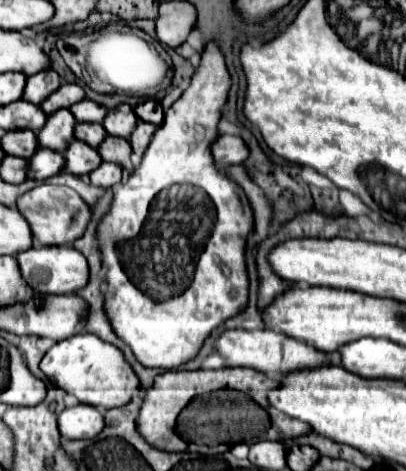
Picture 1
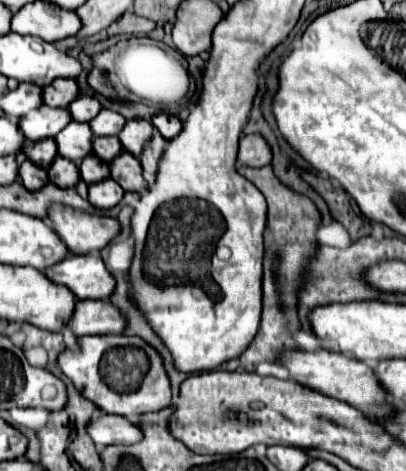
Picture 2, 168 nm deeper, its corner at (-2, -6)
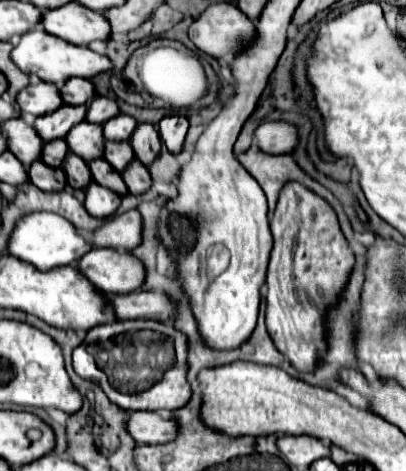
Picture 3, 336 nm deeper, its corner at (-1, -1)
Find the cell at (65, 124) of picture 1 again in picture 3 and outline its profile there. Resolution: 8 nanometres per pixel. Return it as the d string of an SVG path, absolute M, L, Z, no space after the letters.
M81 122L81 124L77 124L67 134L65 140L69 144L69 150L73 154L85 158L85 162L103 158L103 152L105 152L105 136L101 134L101 126L97 126L97 124Z

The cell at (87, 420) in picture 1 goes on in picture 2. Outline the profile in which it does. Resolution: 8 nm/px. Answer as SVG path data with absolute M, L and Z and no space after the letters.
M102 415L98 419L90 419L86 433L90 435L98 451L102 451L106 445L138 443L142 437L140 429L122 415Z

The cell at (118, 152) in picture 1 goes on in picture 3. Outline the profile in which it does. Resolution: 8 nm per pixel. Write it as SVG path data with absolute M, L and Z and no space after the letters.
M133 160L123 172L121 172L127 188L131 194L143 194L151 188L151 174L149 170L139 162L139 160Z

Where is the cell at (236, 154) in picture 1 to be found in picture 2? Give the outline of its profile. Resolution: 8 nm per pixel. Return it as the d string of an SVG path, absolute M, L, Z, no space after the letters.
M244 135L240 139L238 161L246 167L264 167L272 161L272 151L260 135Z

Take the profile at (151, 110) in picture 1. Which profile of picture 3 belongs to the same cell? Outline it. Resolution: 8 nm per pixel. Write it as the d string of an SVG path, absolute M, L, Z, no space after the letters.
M173 114L173 116L167 116L167 118L161 120L159 134L161 134L161 140L165 142L165 146L169 148L171 154L179 154L181 152L187 128L189 128L187 118L179 116L179 114Z

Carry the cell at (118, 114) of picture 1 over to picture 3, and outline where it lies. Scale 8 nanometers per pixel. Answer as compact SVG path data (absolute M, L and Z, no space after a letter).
M139 124L131 136L131 146L135 150L137 160L149 166L149 162L153 162L153 158L157 158L157 154L161 152L159 132L151 124Z

